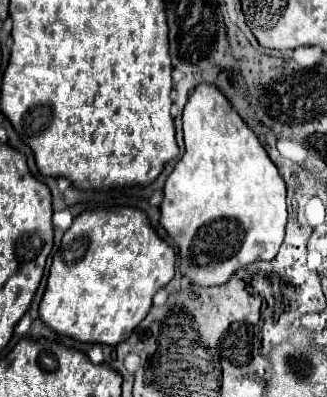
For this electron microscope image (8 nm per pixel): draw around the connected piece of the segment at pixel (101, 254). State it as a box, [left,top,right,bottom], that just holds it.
[39,208,175,346]

